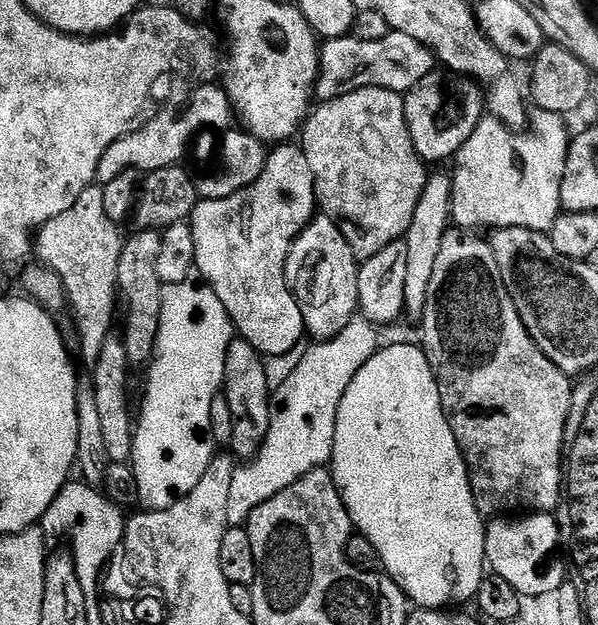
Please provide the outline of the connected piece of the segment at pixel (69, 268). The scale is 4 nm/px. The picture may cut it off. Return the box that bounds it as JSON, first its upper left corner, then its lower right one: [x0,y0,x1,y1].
[36,186,124,364]

